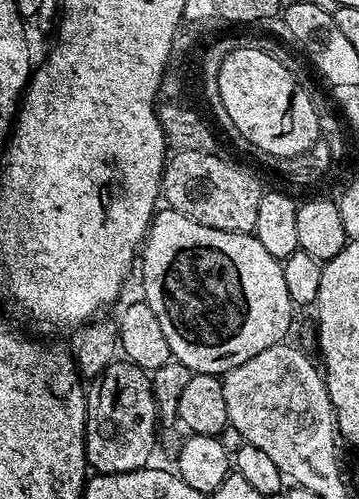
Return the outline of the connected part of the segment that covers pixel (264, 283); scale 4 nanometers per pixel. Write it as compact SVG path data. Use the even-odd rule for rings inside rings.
M162 208L155 213L150 228L146 232L144 245L140 250L140 270L142 266L142 290L144 301L150 305L152 312L160 319L160 329L164 331L164 337L168 340L168 348L173 361L184 364L196 374L217 374L226 375L230 370L236 368L245 361L252 360L258 352L281 343L286 333L290 330L290 320L296 313L294 302L288 296L288 287L284 285L284 272L282 262L273 258L260 240L253 234L241 234L240 232L220 232L220 228L204 228L204 224L196 224L196 220L188 220L180 212L169 208Z

